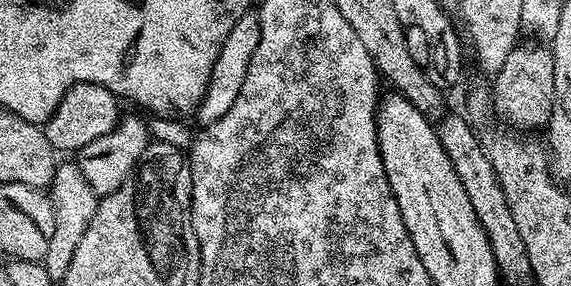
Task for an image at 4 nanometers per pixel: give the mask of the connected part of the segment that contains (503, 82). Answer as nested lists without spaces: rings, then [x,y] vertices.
[[[535,41],[525,43],[516,45],[509,57],[505,57],[505,65],[494,72],[495,84],[490,84],[489,98],[494,114],[500,115],[508,123],[508,128],[516,127],[514,130],[519,133],[535,133],[538,127],[539,130],[546,128],[555,104],[553,57],[550,46]]]

